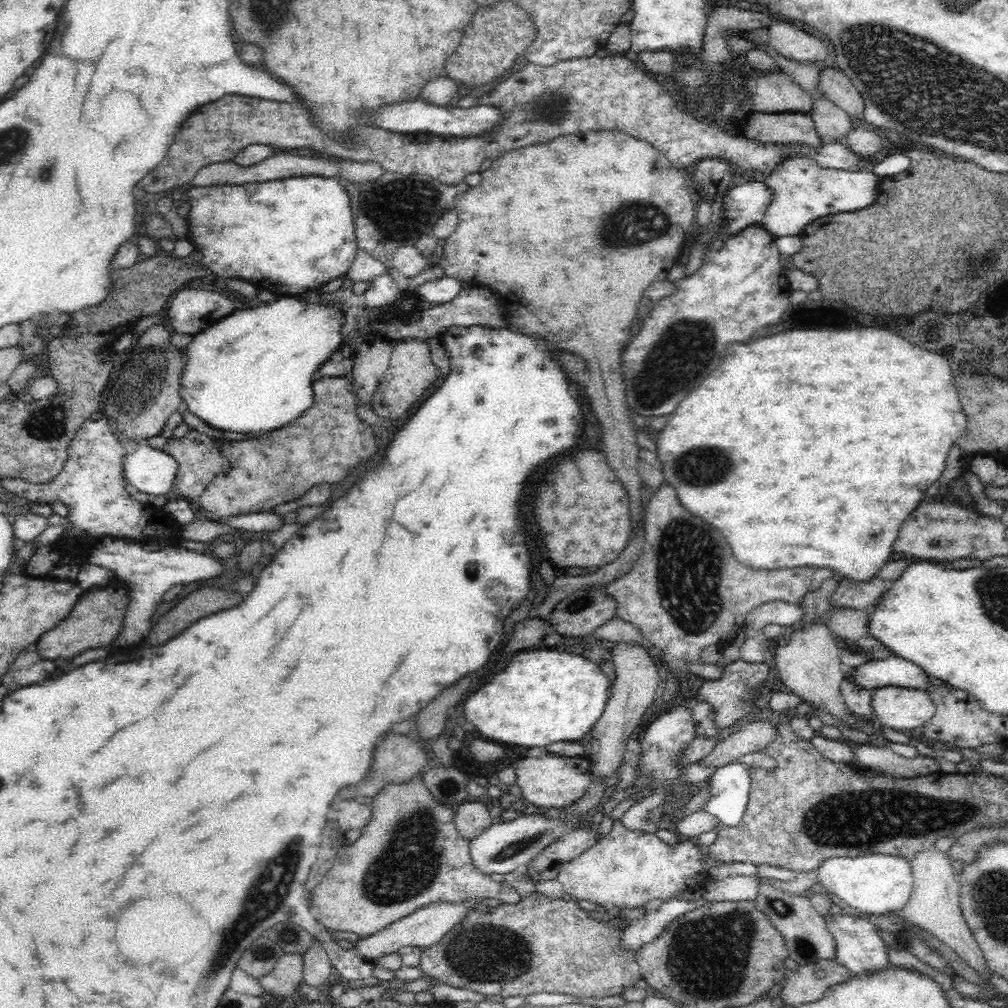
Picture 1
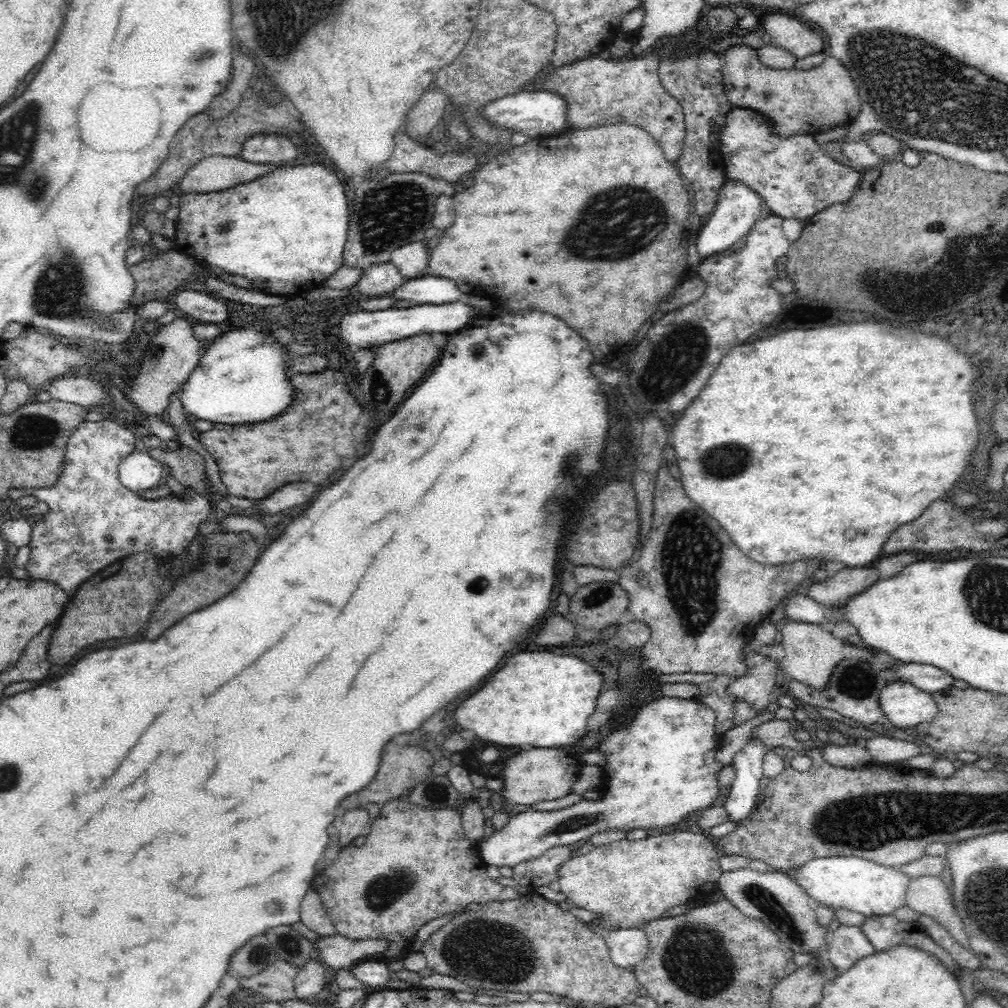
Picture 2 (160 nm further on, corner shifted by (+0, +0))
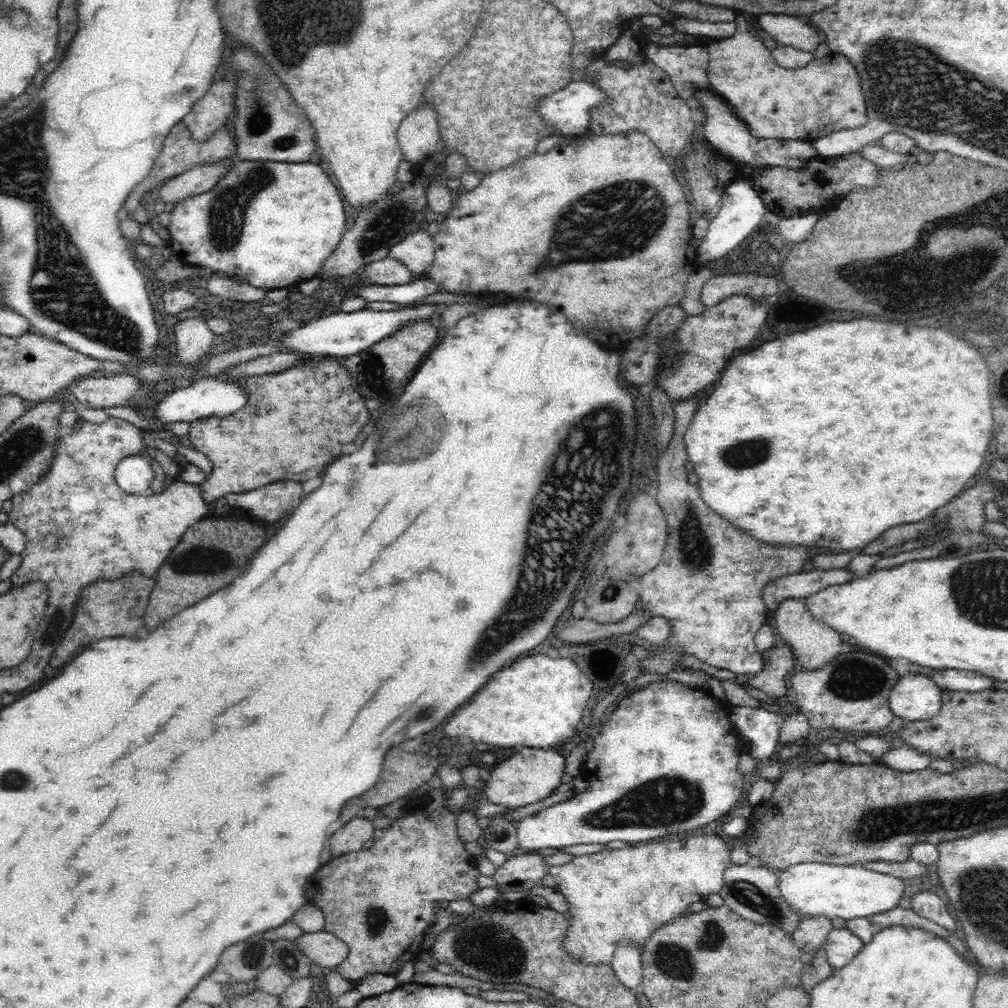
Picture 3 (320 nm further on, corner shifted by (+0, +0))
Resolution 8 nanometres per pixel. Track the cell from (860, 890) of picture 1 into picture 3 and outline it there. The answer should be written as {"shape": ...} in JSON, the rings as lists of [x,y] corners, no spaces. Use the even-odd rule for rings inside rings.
{"shape":[[[800,863],[780,871],[777,878],[781,898],[803,919],[848,921],[881,914],[895,908],[911,889],[911,885],[902,879],[868,870],[859,864]]]}

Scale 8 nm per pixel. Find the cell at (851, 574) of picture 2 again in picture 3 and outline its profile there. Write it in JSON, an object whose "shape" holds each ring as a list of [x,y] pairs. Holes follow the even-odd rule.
{"shape":[[[846,568],[820,570],[788,574],[787,577],[778,577],[767,582],[763,588],[763,601],[767,610],[772,612],[780,605],[780,600],[786,598],[802,598],[824,590],[832,584],[842,584],[852,580],[852,573]]]}

